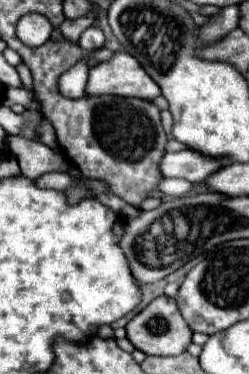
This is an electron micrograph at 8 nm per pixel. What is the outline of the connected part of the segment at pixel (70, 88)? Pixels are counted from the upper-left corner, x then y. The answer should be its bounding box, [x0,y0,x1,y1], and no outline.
[58,52,92,98]

